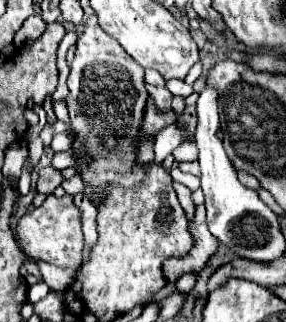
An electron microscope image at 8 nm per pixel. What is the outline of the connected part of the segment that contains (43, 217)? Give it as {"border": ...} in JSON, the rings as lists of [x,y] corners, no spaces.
{"border":[[[50,194],[42,206],[26,212],[18,220],[16,236],[18,236],[18,244],[22,252],[38,262],[48,262],[62,268],[66,266],[78,268],[82,262],[82,232],[80,230],[76,234],[68,232],[66,228],[58,226],[62,222],[82,222],[82,212],[74,204],[74,198],[70,194],[64,194],[62,198],[56,198],[54,194]]]}

